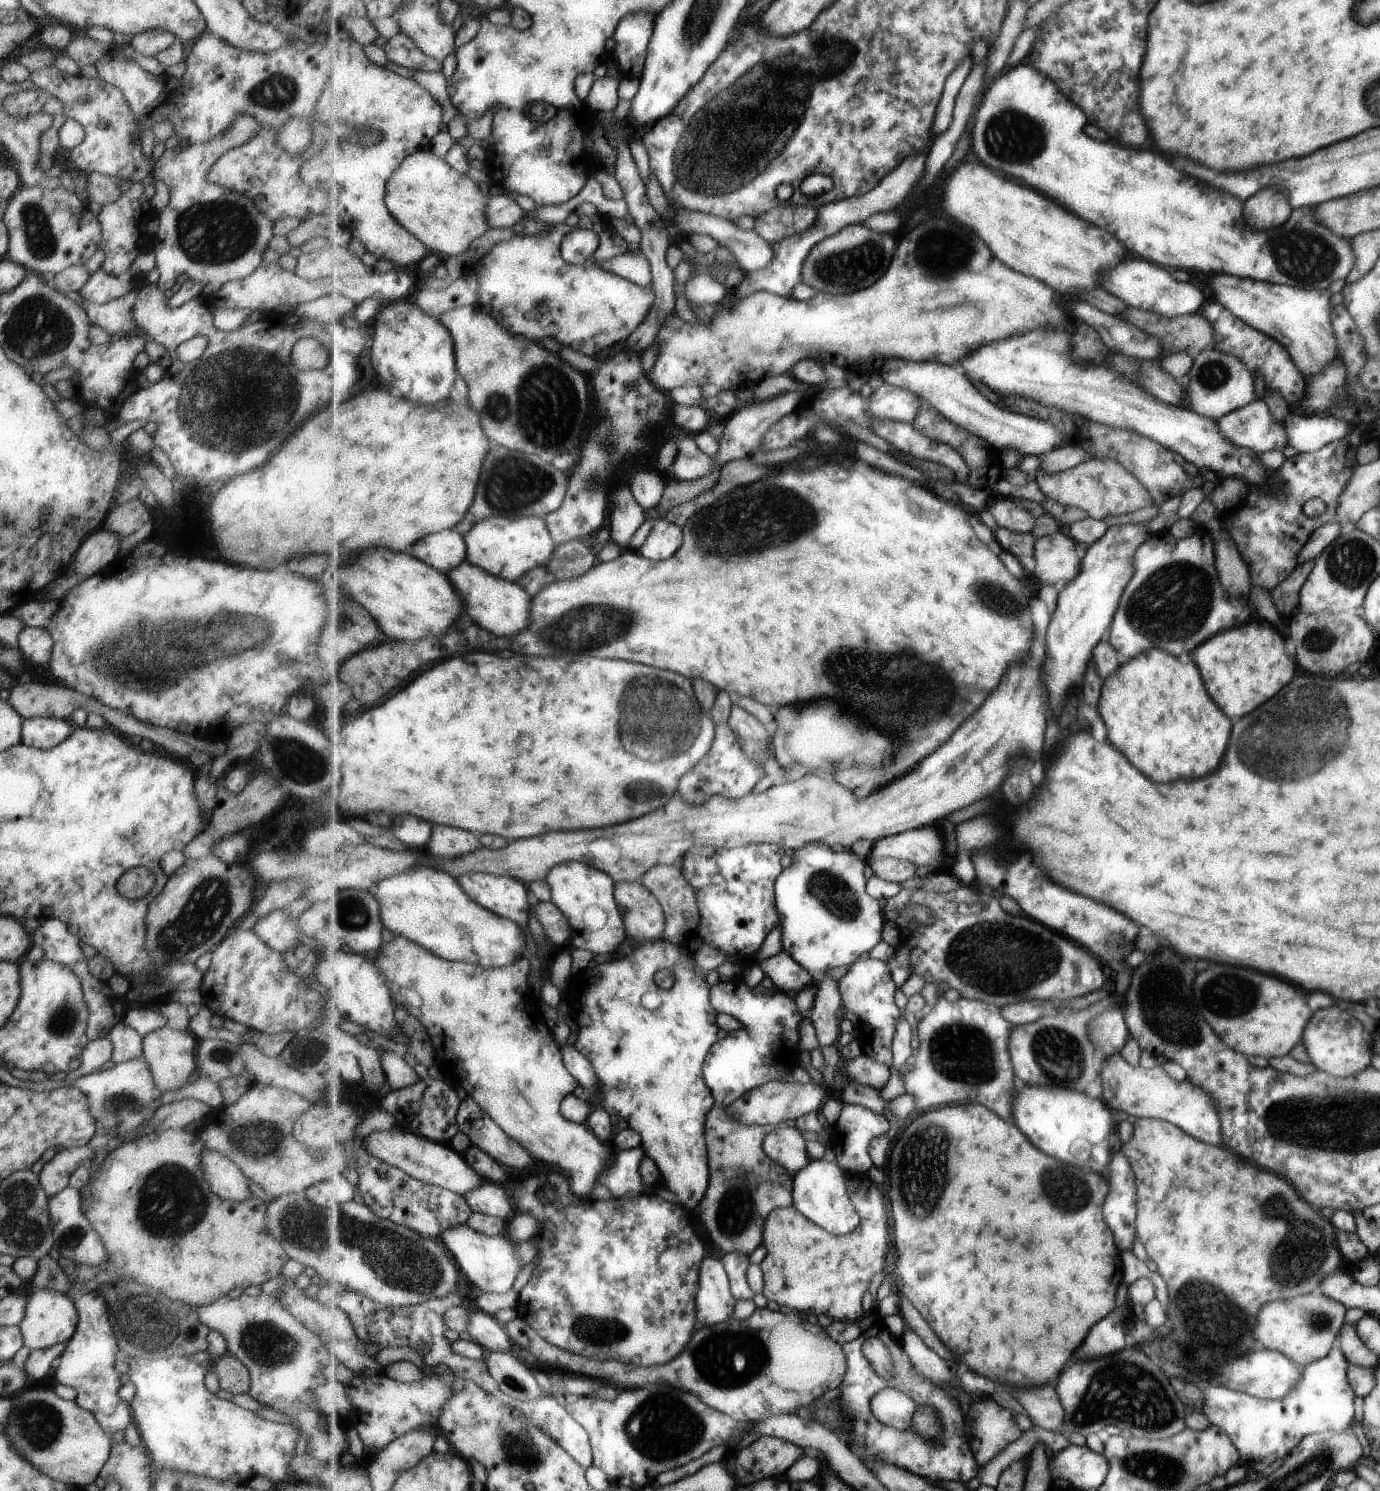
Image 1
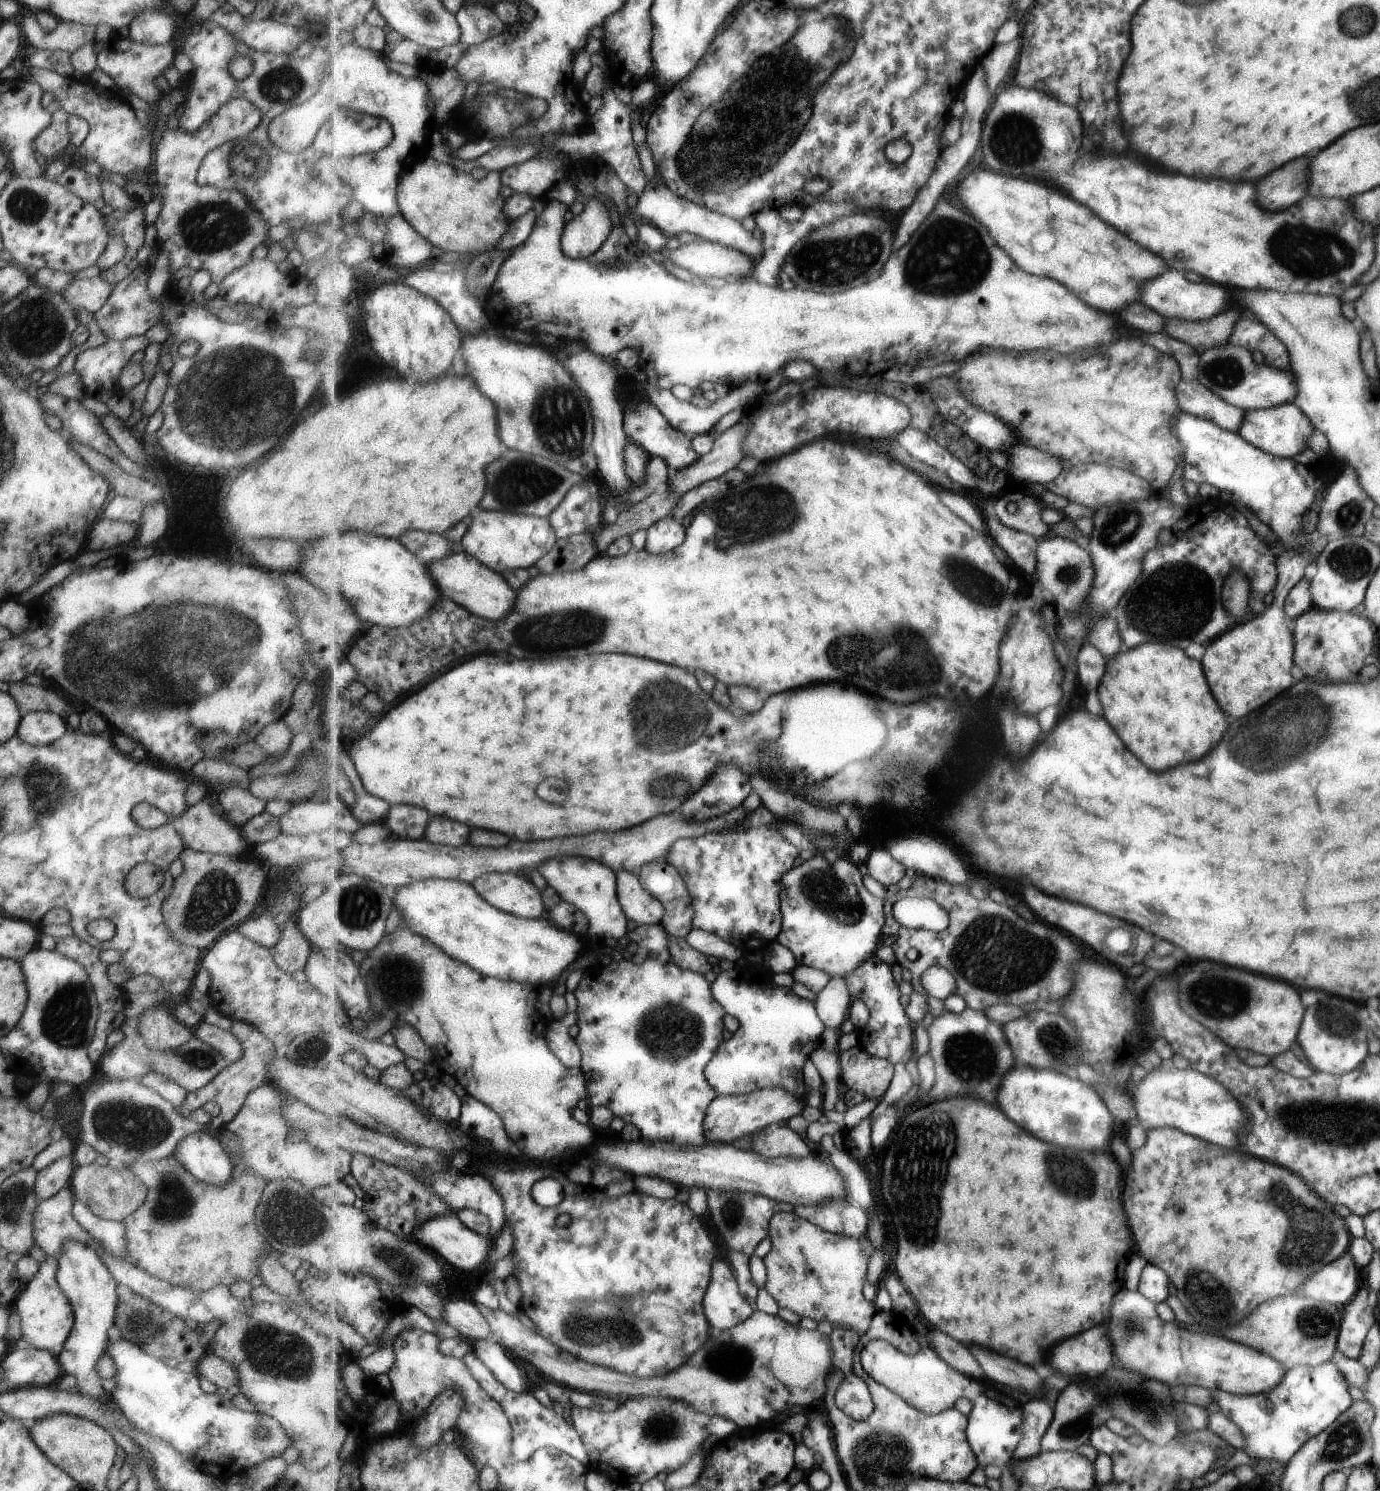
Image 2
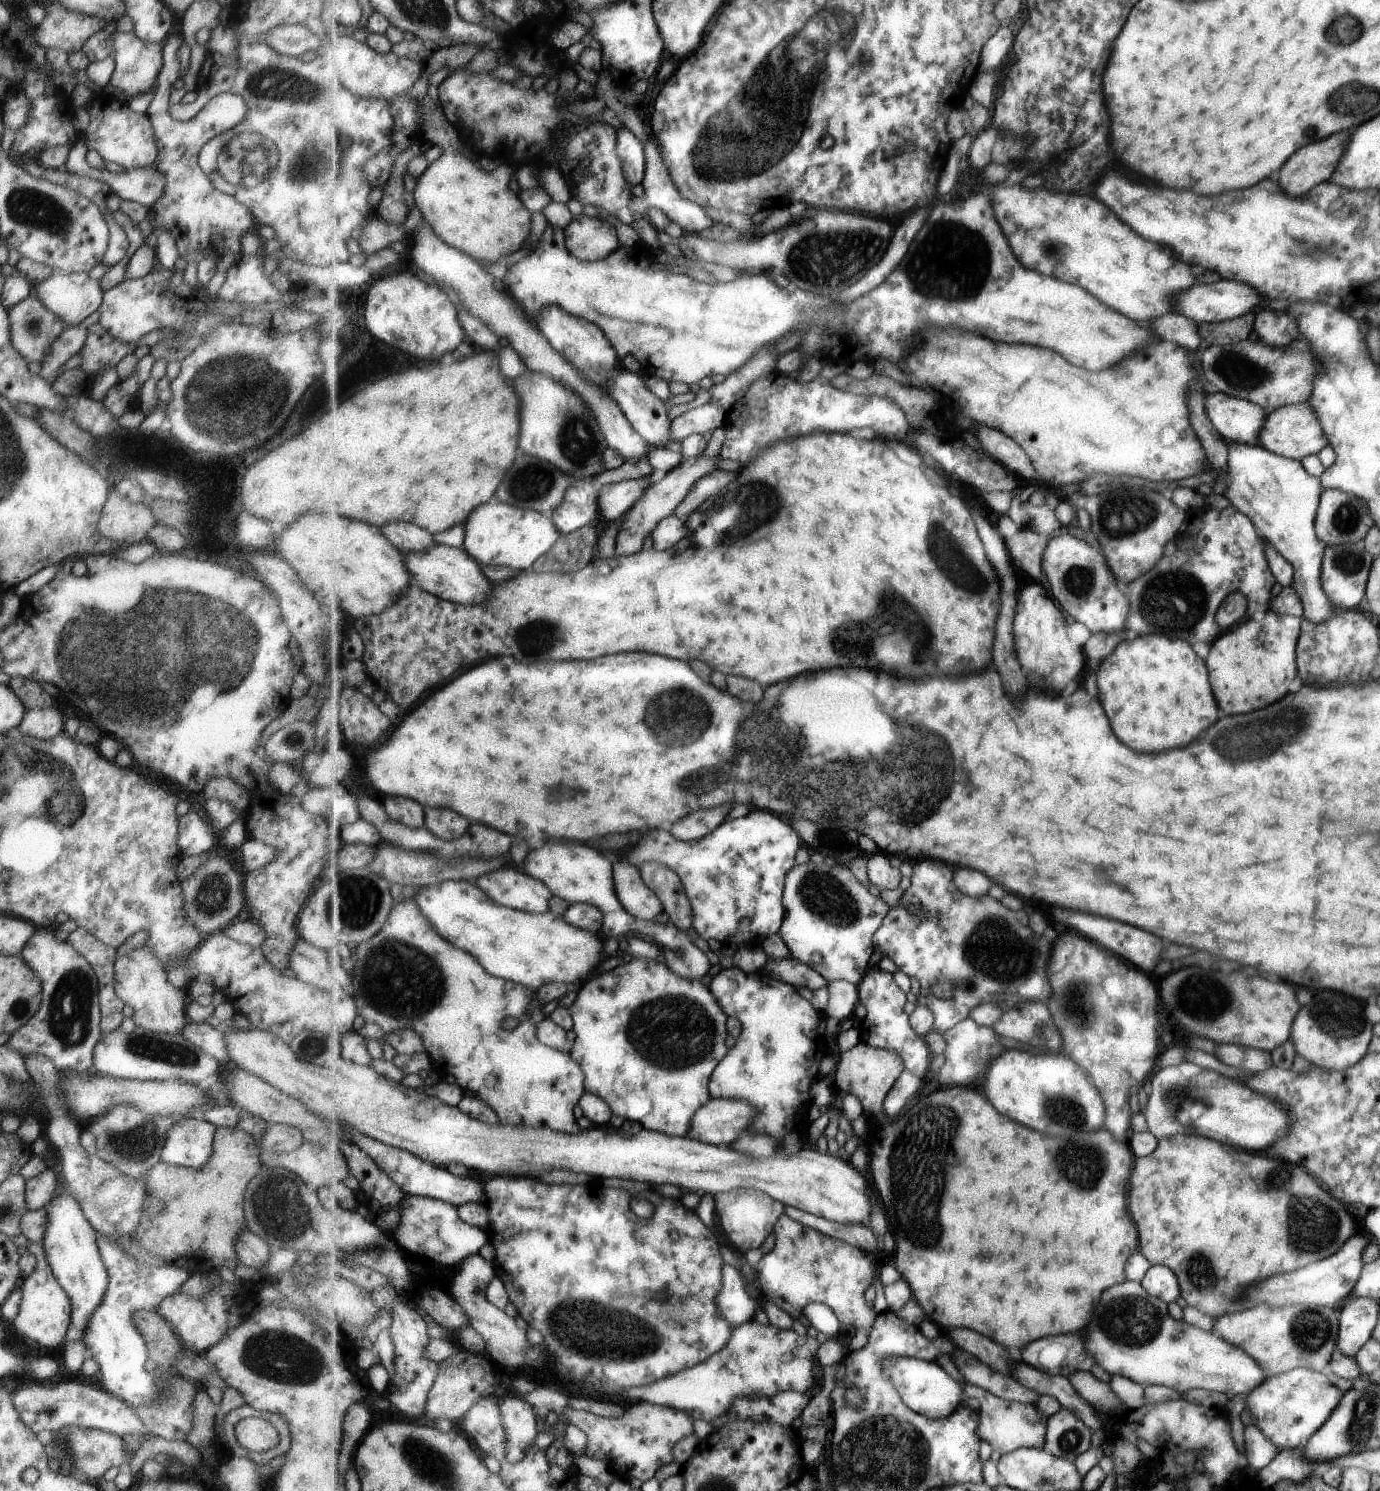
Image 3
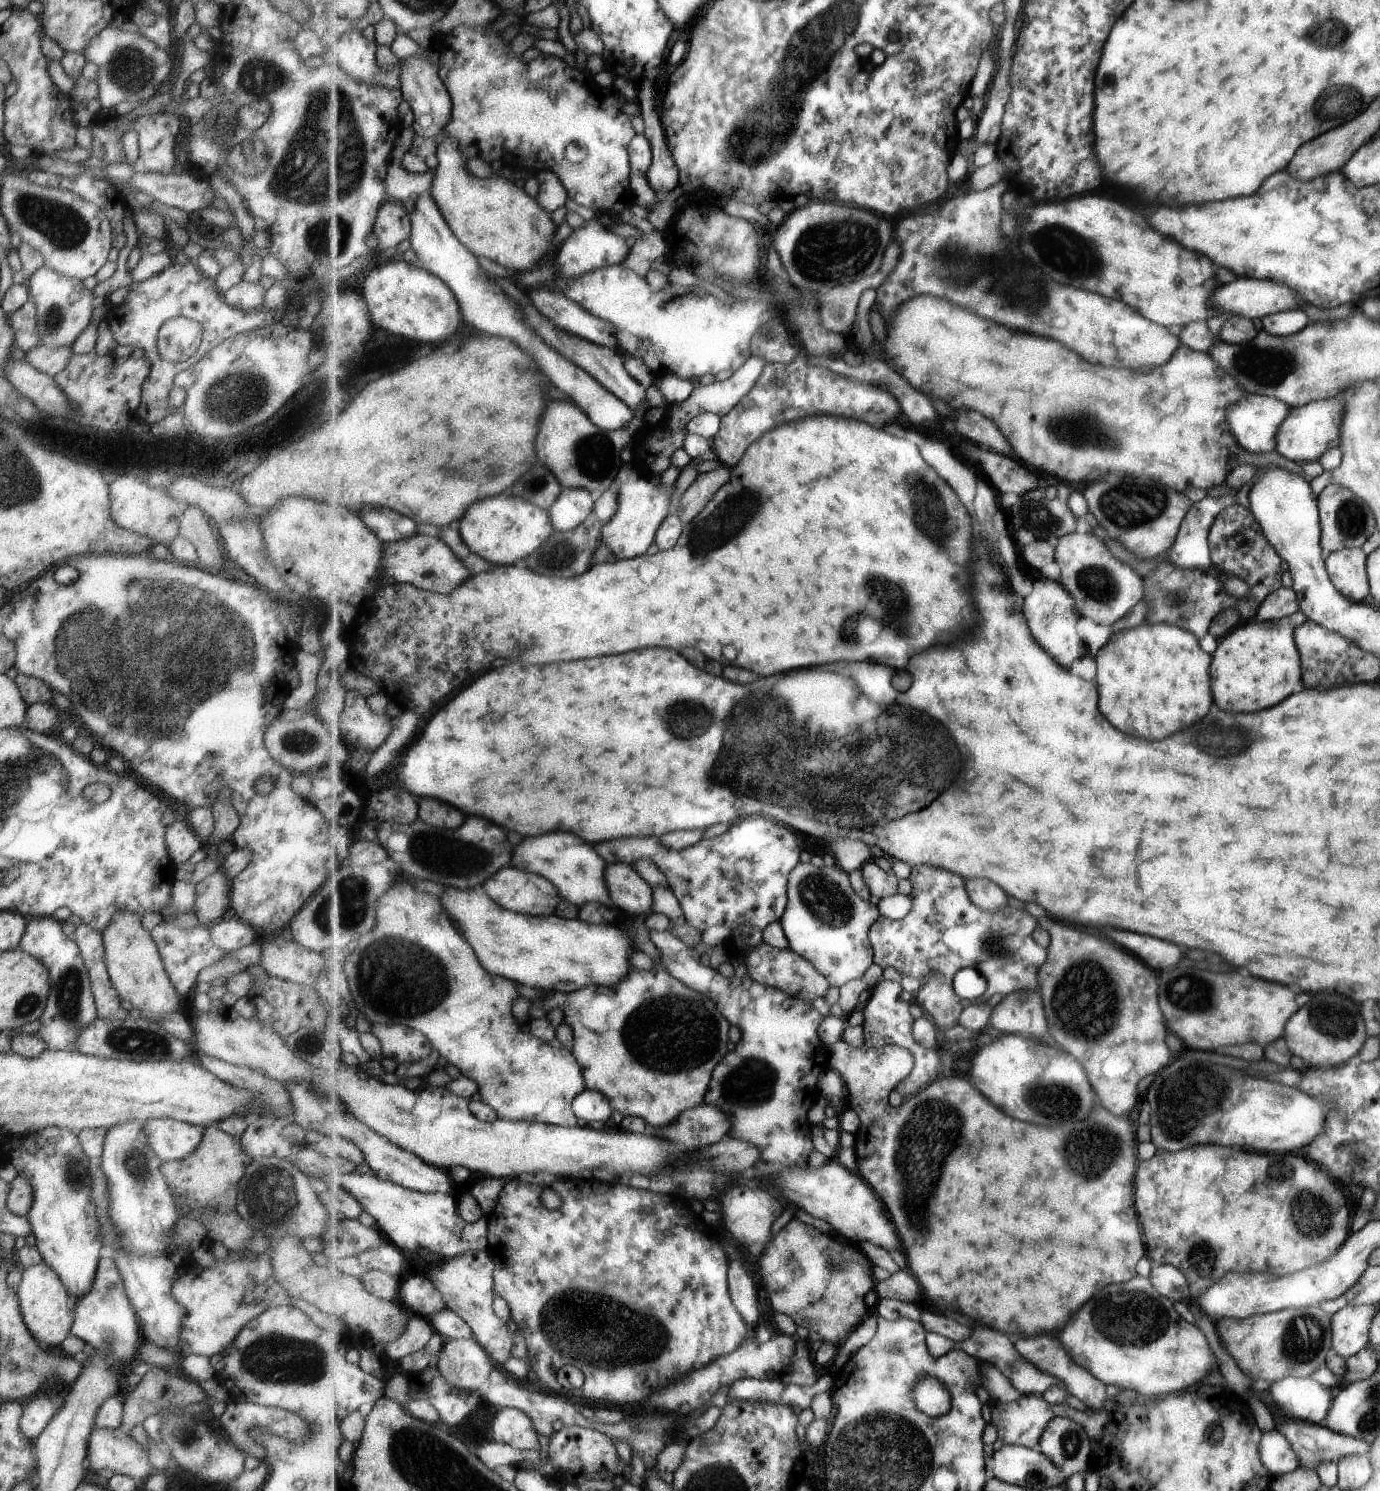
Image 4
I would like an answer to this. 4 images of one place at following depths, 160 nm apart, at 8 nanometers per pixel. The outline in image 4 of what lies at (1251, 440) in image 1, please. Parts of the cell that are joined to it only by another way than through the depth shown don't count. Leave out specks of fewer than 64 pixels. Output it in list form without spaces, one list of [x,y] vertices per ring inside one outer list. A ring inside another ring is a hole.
[[[1339,395],[1290,408],[1289,416],[1277,432],[1276,452],[1301,466],[1305,462],[1318,461],[1327,449],[1339,446],[1343,418],[1344,402]]]

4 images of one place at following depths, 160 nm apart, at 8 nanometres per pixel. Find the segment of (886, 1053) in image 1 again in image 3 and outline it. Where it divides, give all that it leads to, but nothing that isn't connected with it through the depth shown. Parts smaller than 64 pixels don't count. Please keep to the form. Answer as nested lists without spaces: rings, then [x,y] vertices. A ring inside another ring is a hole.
[[[880,967],[870,968],[859,984],[860,1002],[867,1009],[860,1032],[861,1040],[869,1046],[896,1052],[903,1060],[905,1068],[918,1077],[925,1076],[931,1066],[933,1054],[925,1039],[913,1028],[911,1016],[905,1012],[907,994],[897,984],[896,978]]]

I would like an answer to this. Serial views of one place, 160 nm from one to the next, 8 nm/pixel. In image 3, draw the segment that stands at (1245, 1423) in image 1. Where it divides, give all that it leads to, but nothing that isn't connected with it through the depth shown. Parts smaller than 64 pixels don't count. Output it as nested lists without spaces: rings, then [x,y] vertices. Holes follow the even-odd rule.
[[[1297,1367],[1280,1375],[1267,1376],[1263,1383],[1258,1384],[1249,1391],[1245,1408],[1253,1418],[1253,1425],[1260,1428],[1260,1431],[1268,1438],[1269,1442],[1279,1451],[1283,1449],[1295,1449],[1307,1442],[1313,1432],[1317,1430],[1328,1419],[1333,1408],[1340,1402],[1344,1392],[1337,1389],[1327,1379],[1327,1370],[1315,1372],[1303,1367]]]

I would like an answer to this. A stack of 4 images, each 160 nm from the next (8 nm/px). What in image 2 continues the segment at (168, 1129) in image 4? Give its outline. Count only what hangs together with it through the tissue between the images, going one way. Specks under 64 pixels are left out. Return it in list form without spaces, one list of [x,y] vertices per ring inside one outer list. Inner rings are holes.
[[[203,1129],[182,1136],[171,1155],[186,1171],[205,1184],[225,1184],[233,1172],[222,1142]]]

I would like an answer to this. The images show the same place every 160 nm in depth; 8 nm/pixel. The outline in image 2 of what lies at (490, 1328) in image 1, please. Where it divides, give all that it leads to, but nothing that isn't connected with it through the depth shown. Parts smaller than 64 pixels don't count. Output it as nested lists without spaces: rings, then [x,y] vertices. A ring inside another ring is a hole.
[[[463,1300],[447,1301],[445,1304],[444,1320],[459,1334],[473,1342],[477,1339],[492,1340],[489,1321],[477,1305]]]

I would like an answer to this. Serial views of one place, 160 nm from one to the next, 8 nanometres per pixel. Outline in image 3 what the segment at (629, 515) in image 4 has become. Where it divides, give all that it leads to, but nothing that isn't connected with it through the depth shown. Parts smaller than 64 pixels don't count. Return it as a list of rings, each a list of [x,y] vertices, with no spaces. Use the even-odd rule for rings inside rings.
[[[705,456],[694,459],[685,458],[677,468],[666,473],[658,483],[647,488],[643,496],[640,496],[639,500],[635,501],[632,509],[624,515],[624,521],[621,523],[621,528],[617,535],[616,554],[631,556],[641,552],[643,546],[645,546],[645,540],[652,536],[653,531],[659,526],[661,520],[676,511],[676,508],[687,498],[689,491],[699,479],[717,470],[720,460],[721,456],[717,456],[714,460],[705,458]]]

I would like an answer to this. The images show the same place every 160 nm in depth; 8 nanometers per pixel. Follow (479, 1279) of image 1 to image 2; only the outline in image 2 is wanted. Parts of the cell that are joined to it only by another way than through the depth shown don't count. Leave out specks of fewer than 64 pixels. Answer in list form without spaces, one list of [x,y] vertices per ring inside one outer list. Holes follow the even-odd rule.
[[[449,1213],[446,1215],[437,1215],[432,1219],[427,1219],[421,1223],[413,1232],[413,1238],[423,1243],[435,1252],[441,1260],[447,1260],[450,1264],[457,1266],[457,1268],[465,1268],[470,1272],[474,1272],[480,1276],[485,1283],[491,1283],[500,1296],[500,1308],[505,1312],[516,1315],[521,1310],[520,1305],[515,1305],[509,1296],[507,1296],[507,1284],[504,1280],[495,1278],[492,1275],[493,1264],[490,1260],[490,1252],[494,1244],[493,1237],[483,1236],[481,1233],[470,1229],[461,1219],[458,1213]]]

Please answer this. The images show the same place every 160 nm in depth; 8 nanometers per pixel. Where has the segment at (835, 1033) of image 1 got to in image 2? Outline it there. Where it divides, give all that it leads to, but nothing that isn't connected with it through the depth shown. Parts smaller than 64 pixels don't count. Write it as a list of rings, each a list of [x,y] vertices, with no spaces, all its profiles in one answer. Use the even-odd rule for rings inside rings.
[[[832,978],[829,984],[817,994],[815,1000],[823,1022],[827,1027],[836,1029],[840,1029],[841,1024],[848,1019],[852,1002],[852,994],[849,992],[847,981],[841,978]]]

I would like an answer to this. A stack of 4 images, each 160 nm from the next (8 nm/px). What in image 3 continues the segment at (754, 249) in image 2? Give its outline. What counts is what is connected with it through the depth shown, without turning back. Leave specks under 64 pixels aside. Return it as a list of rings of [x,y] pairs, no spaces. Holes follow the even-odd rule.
[[[654,136],[648,138],[645,146],[648,162],[646,164],[646,175],[642,184],[644,195],[642,197],[631,196],[629,210],[635,212],[635,214],[645,215],[651,206],[659,208],[669,219],[681,226],[684,232],[697,233],[715,223],[707,216],[707,212],[703,210],[701,205],[691,202],[689,199],[684,199],[681,196],[678,186],[675,184],[669,168],[667,168],[667,164],[665,164],[665,160],[663,160],[660,146]]]

